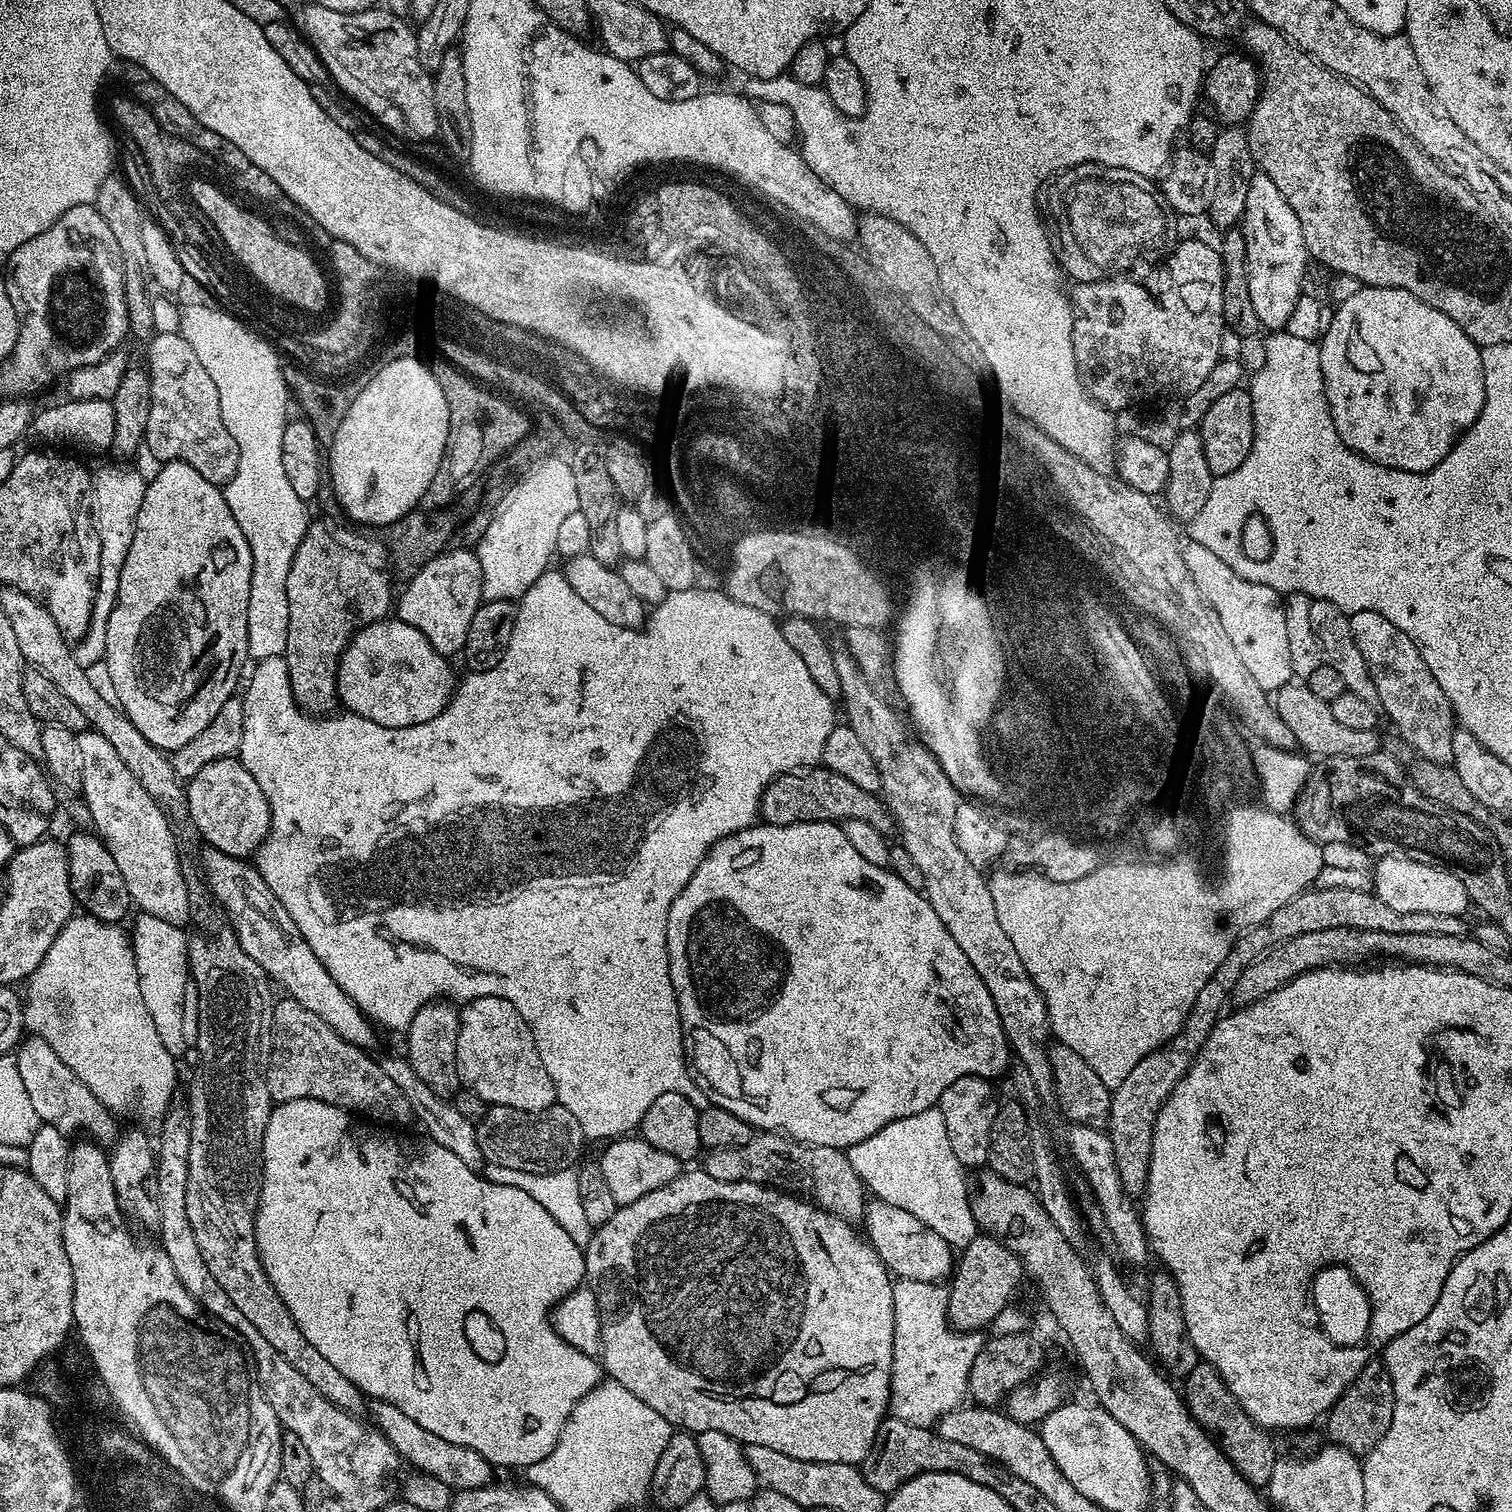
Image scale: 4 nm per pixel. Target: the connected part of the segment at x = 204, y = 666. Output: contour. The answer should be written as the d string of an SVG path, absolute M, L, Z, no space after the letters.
M180 460L165 463L156 477L147 481L145 496L141 509L138 510L134 522L134 538L131 539L129 553L121 566L121 577L118 580L117 600L106 629L106 650L103 663L108 664L108 680L112 683L111 695L121 712L150 743L161 752L176 752L190 738L200 733L205 726L210 726L214 714L222 710L222 705L237 691L236 683L240 680L240 671L244 668L244 660L248 656L248 639L246 638L246 622L248 621L248 603L250 602L250 578L252 577L252 555L246 542L246 534L242 534L242 526L234 518L230 506L226 502L223 491L211 484L194 466L183 464Z

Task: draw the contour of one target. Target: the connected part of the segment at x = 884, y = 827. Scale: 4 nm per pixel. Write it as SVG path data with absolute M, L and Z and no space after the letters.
M805 766L795 772L775 776L766 786L760 799L759 819L766 824L796 824L807 820L831 820L843 822L861 819L883 834L893 831L894 821L887 804L875 792L858 790L854 782L834 774L834 770L823 766Z

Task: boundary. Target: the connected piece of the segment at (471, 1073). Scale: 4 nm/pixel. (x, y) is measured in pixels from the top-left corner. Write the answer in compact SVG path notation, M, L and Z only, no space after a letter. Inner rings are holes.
M496 995L467 1001L459 1011L455 1064L461 1085L469 1092L478 1094L487 1105L504 1105L523 1112L541 1112L557 1101L556 1087L542 1063L528 1023L519 1014L517 1007L508 999Z

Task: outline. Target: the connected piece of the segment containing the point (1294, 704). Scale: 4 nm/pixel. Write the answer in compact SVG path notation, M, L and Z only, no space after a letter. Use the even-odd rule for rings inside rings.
M1289 682L1274 693L1276 712L1290 728L1297 745L1313 752L1316 758L1326 756L1365 756L1374 754L1381 747L1377 733L1373 730L1350 730L1330 714L1328 701L1317 698L1303 683Z

